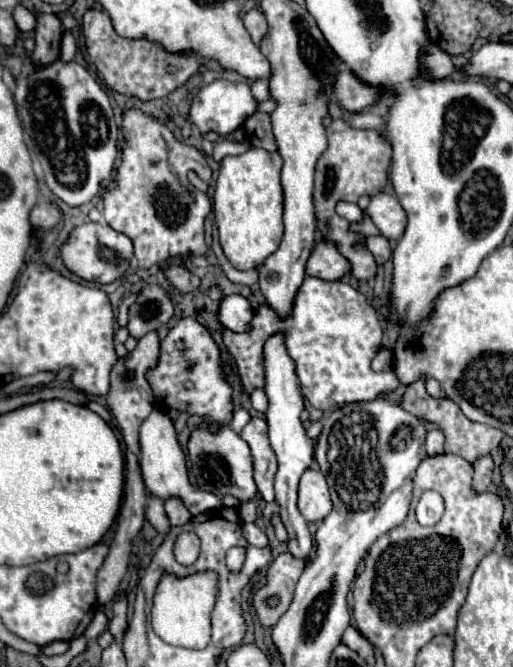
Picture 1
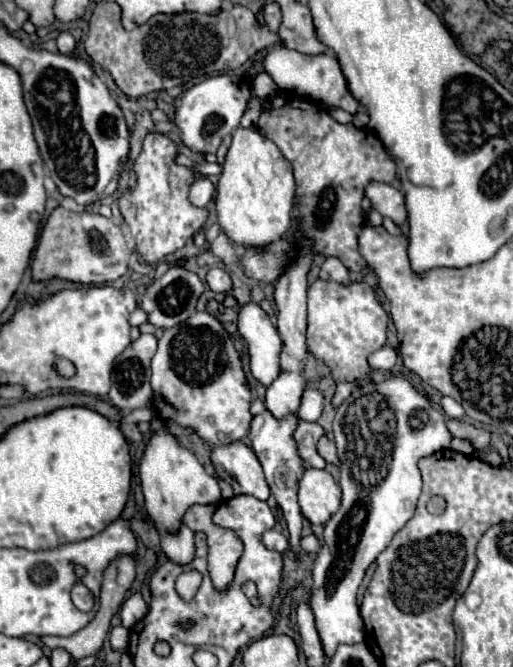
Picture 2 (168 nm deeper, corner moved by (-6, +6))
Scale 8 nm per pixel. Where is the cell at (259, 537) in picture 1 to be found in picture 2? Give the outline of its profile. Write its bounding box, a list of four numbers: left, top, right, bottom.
[261,530,289,552]

